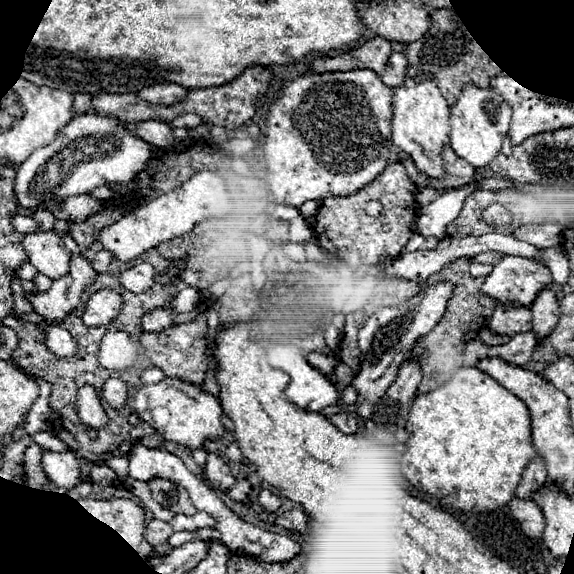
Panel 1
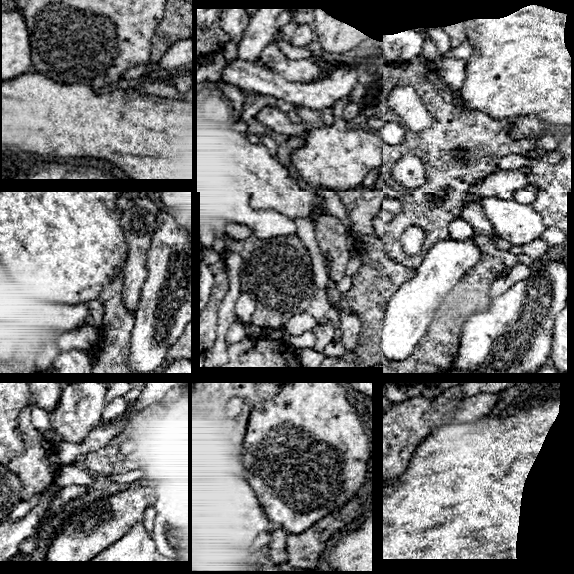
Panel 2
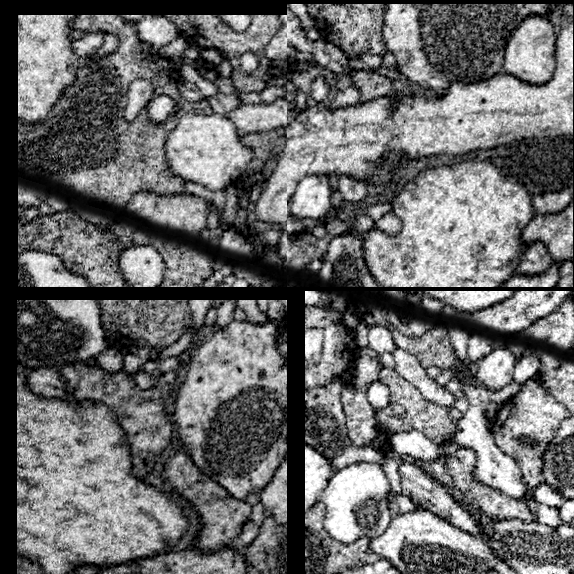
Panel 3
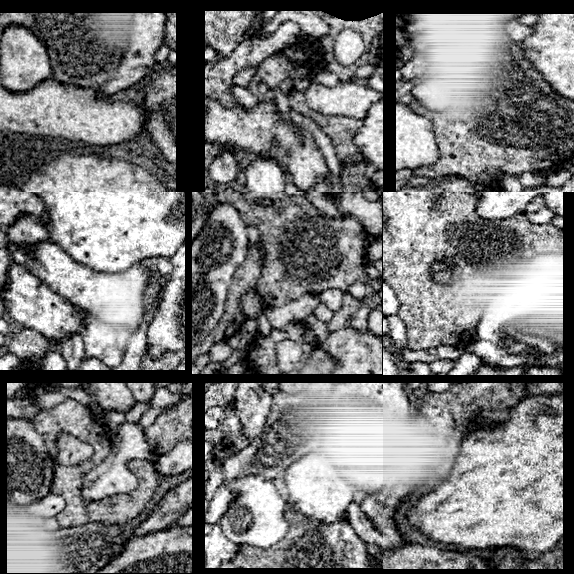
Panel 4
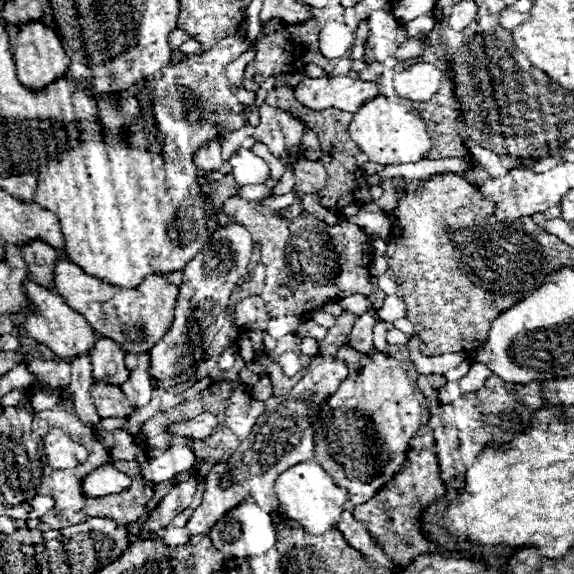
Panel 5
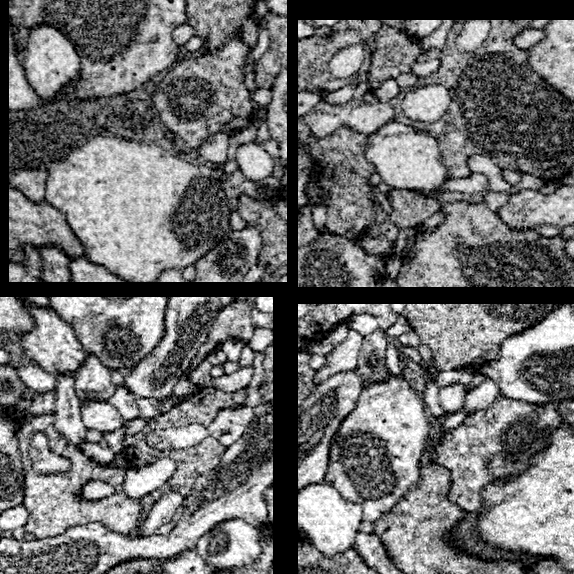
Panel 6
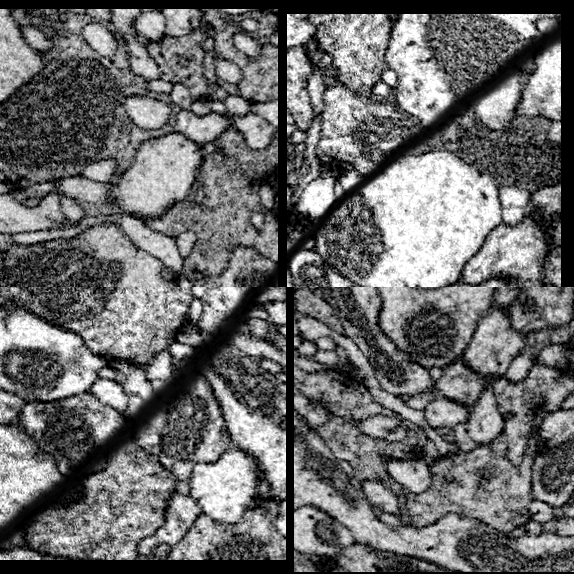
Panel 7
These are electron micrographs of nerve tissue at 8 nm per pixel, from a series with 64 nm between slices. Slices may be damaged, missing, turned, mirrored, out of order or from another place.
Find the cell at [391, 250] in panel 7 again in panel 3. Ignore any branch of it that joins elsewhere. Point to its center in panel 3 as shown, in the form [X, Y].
[460, 240]

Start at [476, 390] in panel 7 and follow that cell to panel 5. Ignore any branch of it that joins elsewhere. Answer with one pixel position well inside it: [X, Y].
[107, 360]

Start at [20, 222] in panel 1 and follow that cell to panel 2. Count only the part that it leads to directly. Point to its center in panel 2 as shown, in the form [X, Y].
[554, 237]

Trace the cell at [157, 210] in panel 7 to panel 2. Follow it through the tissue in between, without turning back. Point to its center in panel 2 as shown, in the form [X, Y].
[335, 158]

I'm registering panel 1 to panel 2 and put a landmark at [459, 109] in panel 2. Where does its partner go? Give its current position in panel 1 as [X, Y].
[44, 385]

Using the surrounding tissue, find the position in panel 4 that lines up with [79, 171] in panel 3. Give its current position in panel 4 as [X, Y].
[515, 144]

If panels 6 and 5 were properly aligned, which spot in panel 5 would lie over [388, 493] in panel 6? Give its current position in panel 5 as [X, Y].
[378, 476]

